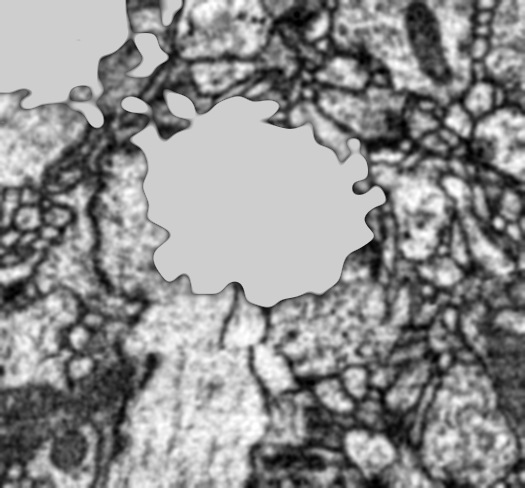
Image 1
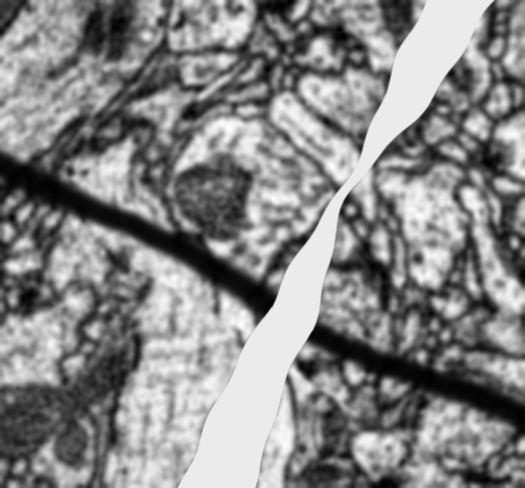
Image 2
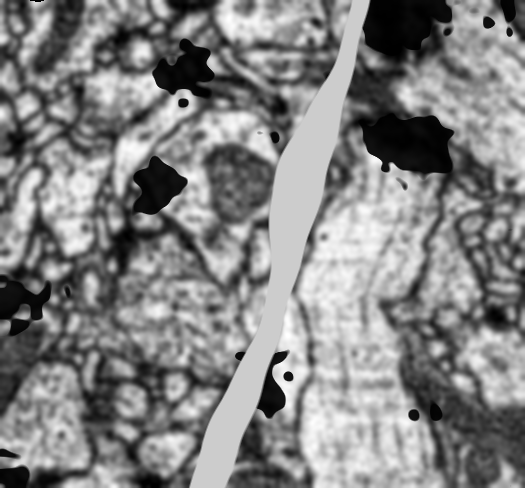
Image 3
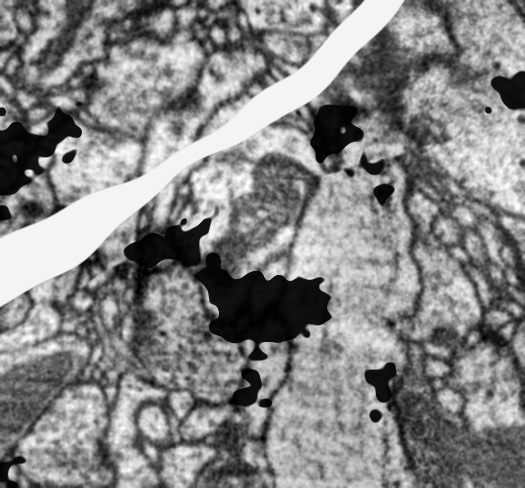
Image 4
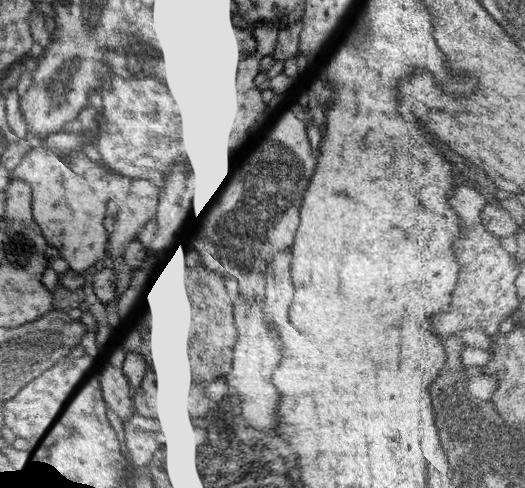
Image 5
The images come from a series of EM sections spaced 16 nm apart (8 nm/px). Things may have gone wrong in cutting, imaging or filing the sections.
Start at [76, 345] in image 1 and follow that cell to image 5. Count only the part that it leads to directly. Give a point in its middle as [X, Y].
[469, 357]

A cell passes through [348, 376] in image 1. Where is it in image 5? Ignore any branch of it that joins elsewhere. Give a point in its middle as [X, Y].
[134, 366]

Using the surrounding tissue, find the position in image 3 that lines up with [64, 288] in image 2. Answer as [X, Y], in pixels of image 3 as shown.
[460, 307]

